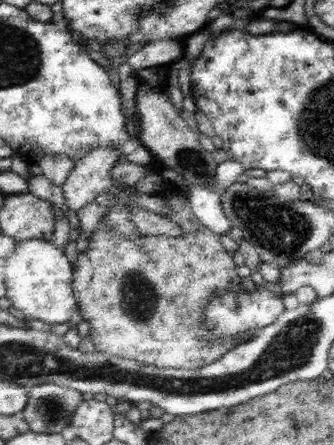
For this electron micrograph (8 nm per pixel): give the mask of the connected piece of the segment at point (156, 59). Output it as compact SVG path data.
M157 39L129 55L127 65L135 71L169 65L182 59L183 39Z

